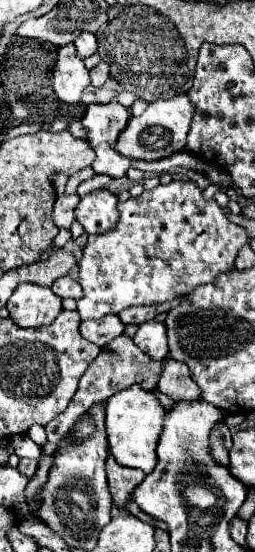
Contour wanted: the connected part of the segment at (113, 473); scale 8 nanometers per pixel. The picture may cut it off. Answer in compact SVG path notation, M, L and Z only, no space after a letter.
M112 455L106 461L106 475L108 475L108 489L112 495L112 501L118 509L126 509L126 503L132 499L134 487L138 487L138 483L142 483L142 479L146 477L138 469L120 467Z

